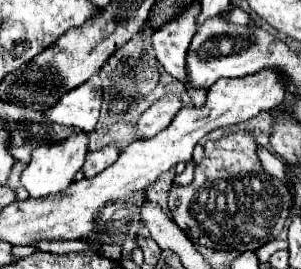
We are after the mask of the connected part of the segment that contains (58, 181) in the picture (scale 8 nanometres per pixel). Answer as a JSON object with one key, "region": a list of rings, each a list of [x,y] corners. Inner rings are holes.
{"region":[[[79,132],[53,146],[39,146],[33,150],[33,158],[29,166],[21,172],[21,186],[33,198],[47,198],[53,194],[61,194],[73,184],[75,174],[81,170],[85,162],[85,154],[87,154],[87,134],[85,132]]]}

